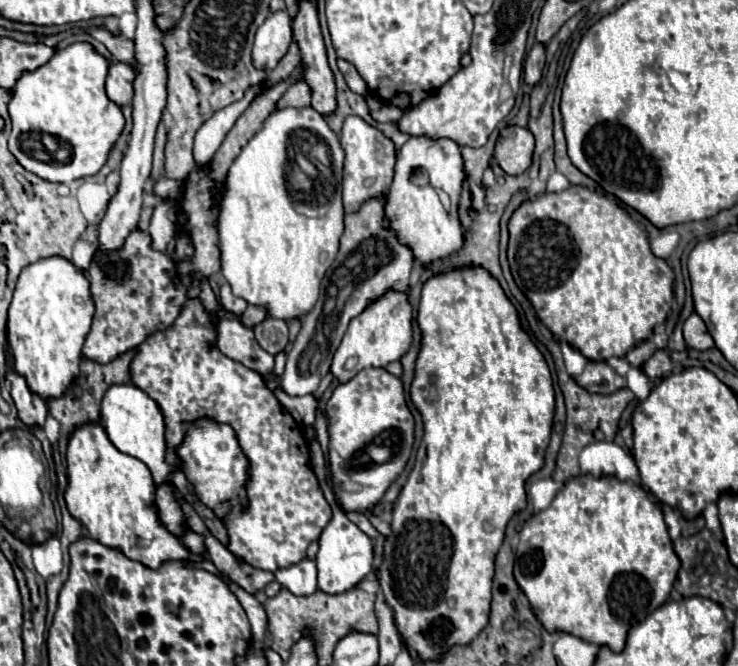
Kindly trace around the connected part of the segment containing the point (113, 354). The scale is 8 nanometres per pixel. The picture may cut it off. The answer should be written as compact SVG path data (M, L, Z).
M138 227L126 237L120 249L96 249L88 273L90 273L90 293L94 301L94 321L84 341L82 353L86 359L92 359L96 363L110 363L122 353L136 349L152 333L170 329L178 319L184 303L188 301L188 289L194 281L192 275L178 275L176 263L166 253L152 249L150 233Z

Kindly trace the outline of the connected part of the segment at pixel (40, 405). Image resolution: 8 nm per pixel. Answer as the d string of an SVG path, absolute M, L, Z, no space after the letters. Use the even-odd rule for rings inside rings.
M10 353L6 355L6 367L8 367L6 379L10 381L10 395L12 395L14 405L18 409L18 417L26 425L44 425L44 419L48 415L46 401L38 393L30 391L24 375L16 373L14 357Z

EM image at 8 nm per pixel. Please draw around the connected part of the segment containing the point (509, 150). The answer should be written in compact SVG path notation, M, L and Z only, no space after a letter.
M510 125L500 131L494 157L504 173L522 175L532 163L534 137L528 129Z

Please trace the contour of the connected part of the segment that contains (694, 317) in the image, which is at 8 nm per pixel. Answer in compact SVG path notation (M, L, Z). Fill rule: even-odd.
M692 313L686 323L684 323L684 339L686 339L686 345L692 347L692 349L698 349L698 351L704 351L704 349L710 349L714 347L714 339L710 337L702 317L698 313Z

